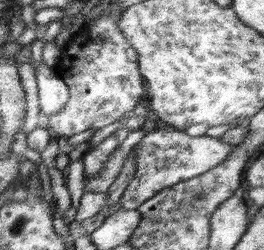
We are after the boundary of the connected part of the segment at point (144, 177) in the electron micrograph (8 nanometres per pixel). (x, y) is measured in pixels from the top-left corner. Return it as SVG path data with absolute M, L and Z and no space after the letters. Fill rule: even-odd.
M160 126L154 132L147 132L139 144L131 149L131 153L135 155L137 171L118 200L121 205L119 210L135 210L160 190L221 165L233 150L235 145L226 143L221 137L192 137L181 129L168 130L164 126Z

